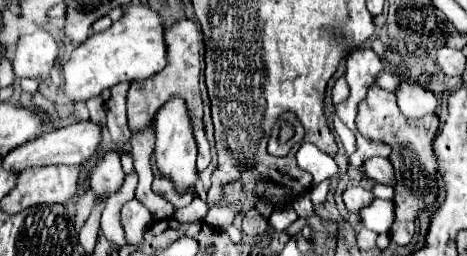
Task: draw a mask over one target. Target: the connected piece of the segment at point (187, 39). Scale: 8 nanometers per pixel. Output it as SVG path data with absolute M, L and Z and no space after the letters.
M180 19L174 27L170 27L166 31L166 45L168 45L168 65L156 73L152 79L144 81L144 83L132 83L130 91L128 91L128 125L132 133L140 133L144 131L154 119L156 119L156 111L160 111L160 107L166 103L166 99L170 99L172 95L180 95L180 99L184 99L188 103L188 115L192 119L192 131L194 131L194 139L198 145L198 171L204 171L210 163L210 143L204 135L204 105L200 99L200 89L198 89L198 75L200 75L200 31L194 25L192 19Z

